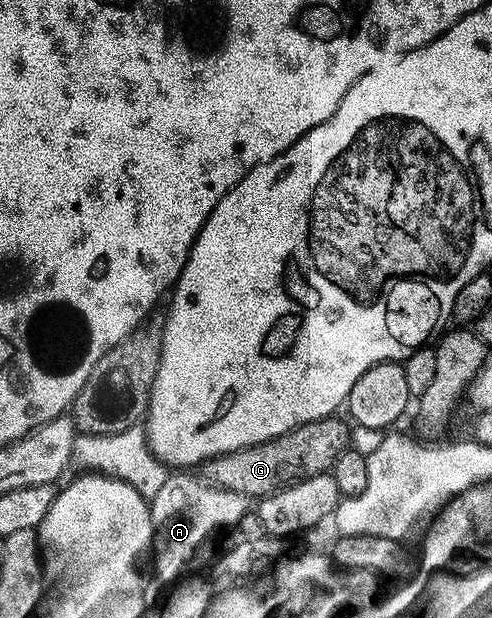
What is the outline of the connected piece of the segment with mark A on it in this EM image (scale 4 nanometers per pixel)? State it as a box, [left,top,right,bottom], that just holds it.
[149,473,247,584]

